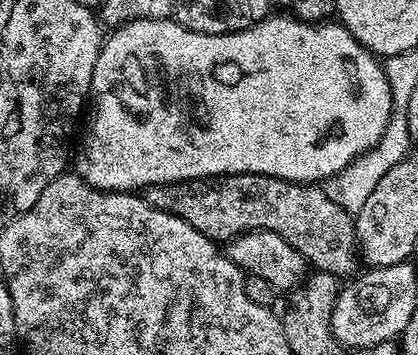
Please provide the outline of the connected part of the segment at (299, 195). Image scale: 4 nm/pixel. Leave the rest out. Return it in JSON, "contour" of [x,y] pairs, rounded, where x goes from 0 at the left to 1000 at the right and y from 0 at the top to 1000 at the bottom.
{"contour":[[[512,493],[493,504],[438,504],[423,515],[390,515],[376,527],[349,527],[340,555],[368,589],[435,611],[445,634],[464,634],[474,656],[519,679],[562,673],[586,651],[644,651],[665,656],[713,713],[722,713],[758,763],[778,763],[806,780],[842,780],[854,772],[856,699],[852,631],[844,608],[818,577],[789,566],[773,524],[742,515],[696,515],[644,493]]]}

